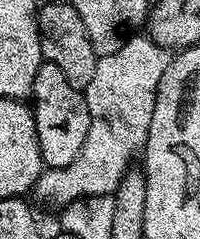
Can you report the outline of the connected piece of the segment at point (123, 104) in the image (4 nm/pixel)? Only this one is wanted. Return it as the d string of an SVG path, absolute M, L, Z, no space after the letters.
M142 34L129 36L118 51L97 58L94 76L84 90L90 126L86 140L69 167L45 168L36 180L34 193L46 203L62 209L84 197L111 196L119 187L132 157L143 150L153 119L154 103L162 75L170 60L159 42Z

